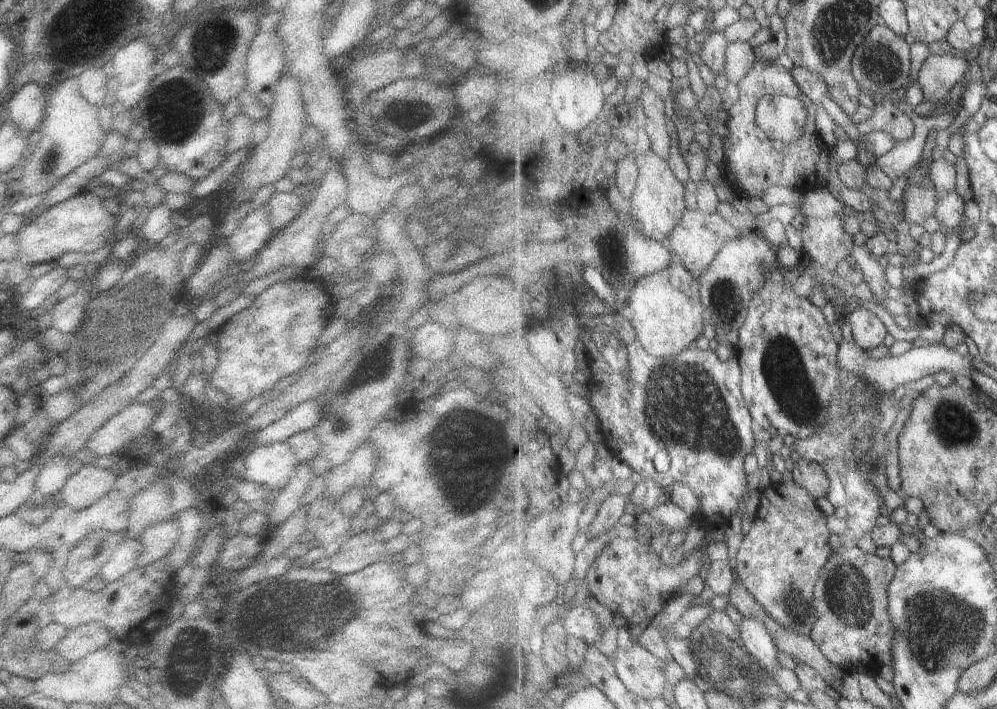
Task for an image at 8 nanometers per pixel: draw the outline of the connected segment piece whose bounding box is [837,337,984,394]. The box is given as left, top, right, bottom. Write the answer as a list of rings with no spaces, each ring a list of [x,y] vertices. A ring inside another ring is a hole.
[[[851,337],[850,339],[845,339],[841,342],[841,346],[839,346],[839,356],[837,356],[838,366],[841,366],[843,370],[849,370],[851,374],[857,374],[857,376],[863,376],[865,380],[869,380],[877,390],[881,390],[883,394],[891,394],[899,388],[901,385],[907,385],[909,382],[916,381],[919,378],[923,378],[923,376],[933,375],[940,371],[946,370],[952,375],[961,375],[961,376],[970,376],[969,370],[972,372],[979,372],[979,362],[981,360],[976,360],[973,358],[973,354],[961,354],[959,350],[956,348],[945,347],[941,343],[933,343],[927,346],[921,346],[920,348],[913,348],[909,350],[909,352],[905,352],[905,354],[901,354],[901,356],[891,356],[884,357],[881,359],[872,358],[869,354],[865,353],[865,350],[862,350]]]

